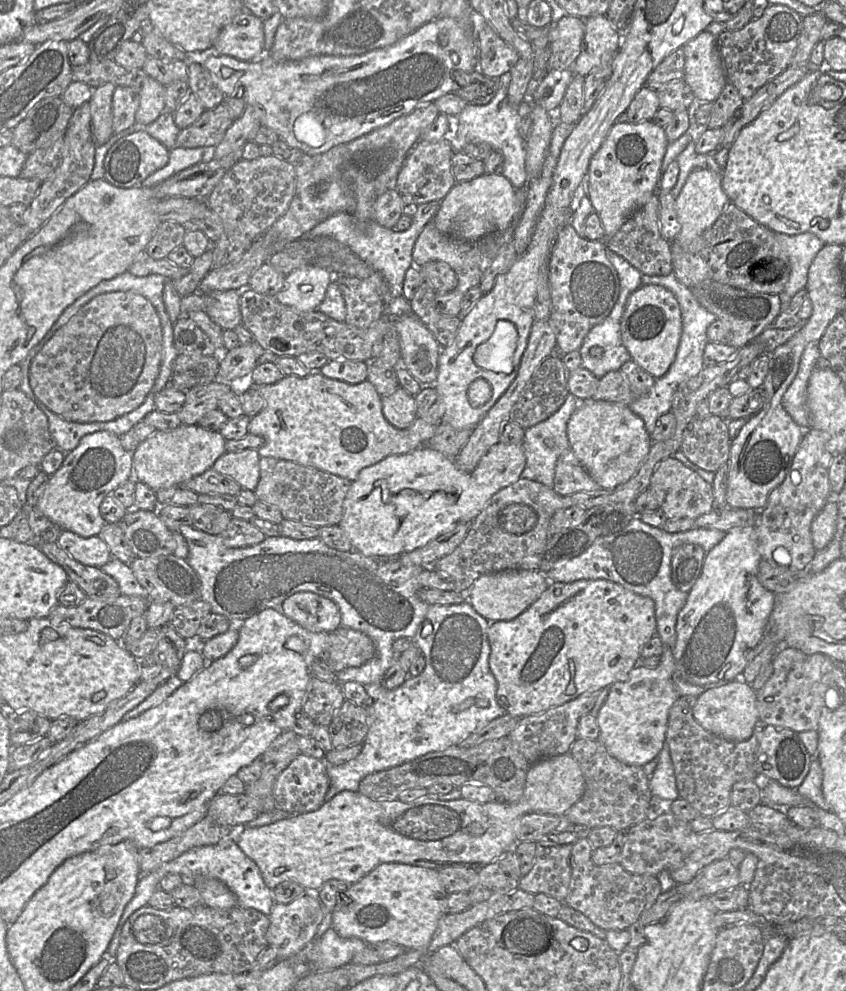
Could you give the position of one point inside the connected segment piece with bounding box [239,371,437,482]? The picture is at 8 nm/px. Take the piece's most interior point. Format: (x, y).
(315, 421)

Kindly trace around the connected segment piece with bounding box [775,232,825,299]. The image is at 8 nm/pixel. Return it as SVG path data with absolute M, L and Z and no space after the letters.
M775 232L775 238L790 262L790 277L783 293L792 299L799 290L806 287L809 267L825 243L810 232L797 235Z

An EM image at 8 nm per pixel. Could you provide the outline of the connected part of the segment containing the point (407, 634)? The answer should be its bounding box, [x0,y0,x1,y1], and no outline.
[178,526,429,685]

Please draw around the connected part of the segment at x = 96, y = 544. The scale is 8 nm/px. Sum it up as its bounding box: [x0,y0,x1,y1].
[56,530,112,568]

